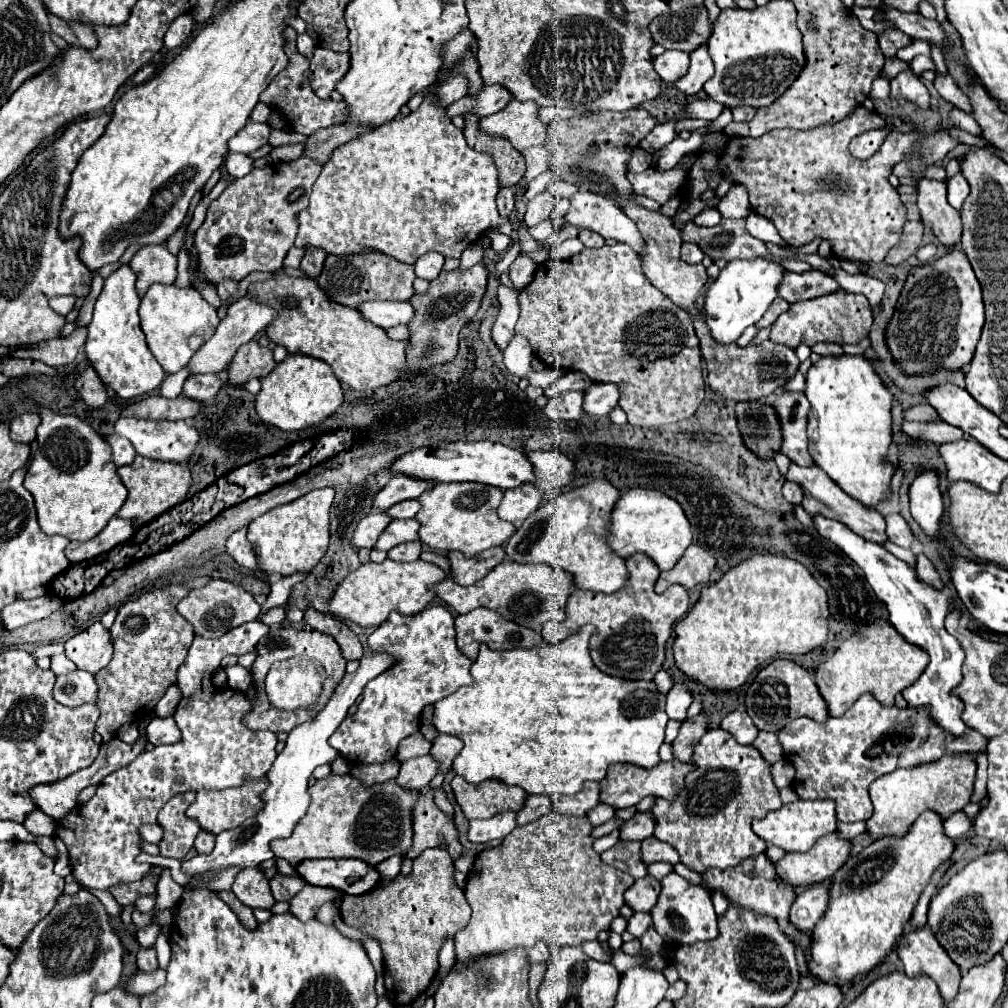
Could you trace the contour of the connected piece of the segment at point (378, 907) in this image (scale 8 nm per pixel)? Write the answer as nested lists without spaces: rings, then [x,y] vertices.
[[[427,848],[413,860],[409,876],[399,874],[383,880],[377,888],[351,896],[345,894],[339,906],[341,918],[371,938],[379,940],[385,964],[385,990],[395,1006],[411,1004],[423,994],[437,974],[437,954],[447,938],[453,938],[471,916],[463,888],[455,882],[453,858],[445,848]]]

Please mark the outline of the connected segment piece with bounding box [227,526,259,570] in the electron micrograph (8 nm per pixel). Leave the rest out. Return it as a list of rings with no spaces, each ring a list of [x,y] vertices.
[[[239,528],[237,532],[233,532],[227,540],[227,552],[233,556],[233,560],[239,564],[239,566],[245,566],[249,570],[259,570],[257,568],[257,558],[255,558],[255,552],[253,552],[253,546],[249,544],[249,540],[245,538],[247,534],[247,528]]]

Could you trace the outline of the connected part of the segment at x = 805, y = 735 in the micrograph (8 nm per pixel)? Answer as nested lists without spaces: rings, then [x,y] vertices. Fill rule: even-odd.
[[[863,694],[841,718],[827,718],[825,722],[811,720],[807,716],[793,720],[779,730],[785,758],[795,766],[797,776],[793,788],[803,800],[829,798],[837,804],[839,822],[857,822],[871,818],[873,806],[869,798],[869,786],[883,774],[897,768],[909,768],[923,762],[933,762],[953,752],[979,752],[985,750],[987,738],[977,730],[969,730],[963,736],[953,736],[943,730],[925,708],[897,708],[883,706],[873,694]]]

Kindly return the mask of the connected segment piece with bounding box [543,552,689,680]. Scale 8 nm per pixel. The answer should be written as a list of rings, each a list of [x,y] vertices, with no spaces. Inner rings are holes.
[[[633,554],[627,558],[627,568],[629,568],[629,584],[625,584],[625,588],[621,588],[615,594],[603,594],[603,592],[591,592],[591,590],[581,590],[575,588],[571,592],[571,596],[567,598],[567,618],[561,624],[549,624],[543,626],[543,638],[549,644],[561,642],[567,636],[573,636],[579,628],[583,628],[585,624],[595,624],[595,634],[591,636],[591,656],[593,662],[597,664],[597,668],[601,668],[601,672],[609,672],[611,676],[621,676],[621,678],[631,678],[631,680],[653,680],[653,676],[657,674],[657,670],[661,668],[663,660],[665,660],[665,642],[671,636],[671,628],[673,624],[687,612],[689,608],[689,594],[681,584],[673,584],[669,586],[663,594],[657,594],[653,590],[661,570],[657,568],[657,564],[653,564],[653,560],[649,560],[647,554]]]

